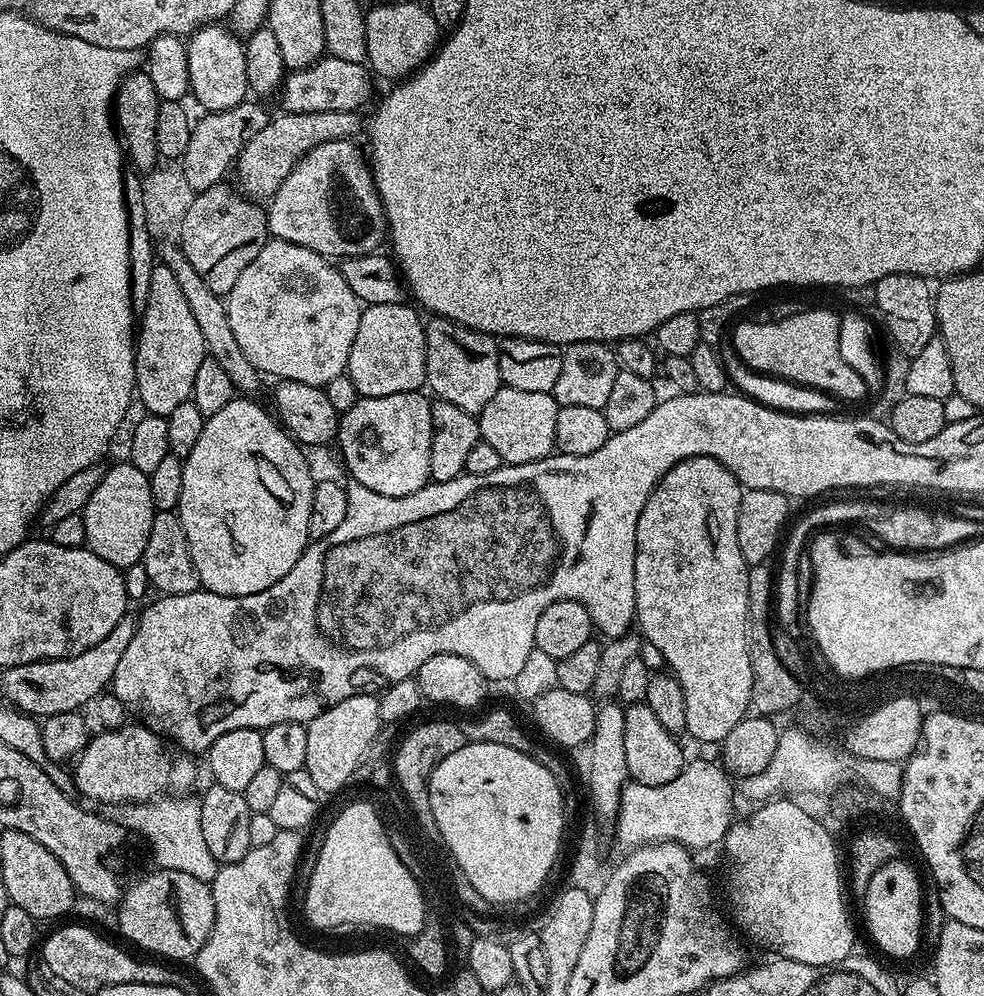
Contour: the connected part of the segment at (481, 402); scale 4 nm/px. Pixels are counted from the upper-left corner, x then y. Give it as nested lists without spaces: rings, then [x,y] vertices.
[[[432,318],[424,329],[426,342],[426,370],[424,378],[427,387],[432,387],[431,395],[437,400],[445,400],[458,410],[478,414],[498,394],[502,387],[500,378],[500,346],[497,337],[487,332],[475,332],[464,328],[452,320]]]

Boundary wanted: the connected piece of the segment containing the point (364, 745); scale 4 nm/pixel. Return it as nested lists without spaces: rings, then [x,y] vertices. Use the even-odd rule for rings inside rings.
[[[365,694],[346,698],[330,706],[318,718],[306,725],[306,762],[304,768],[314,778],[322,794],[336,792],[348,784],[348,779],[355,777],[364,757],[369,755],[372,743],[380,732],[380,701],[375,695]]]

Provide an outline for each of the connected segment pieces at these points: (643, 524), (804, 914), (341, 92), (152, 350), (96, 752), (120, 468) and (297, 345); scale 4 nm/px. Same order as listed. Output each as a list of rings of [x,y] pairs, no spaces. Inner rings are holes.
[[[691,456],[674,465],[658,486],[646,498],[646,506],[642,506],[642,514],[638,514],[638,530],[636,531],[636,557],[634,558],[634,602],[636,603],[635,623],[640,624],[639,635],[669,664],[671,675],[682,686],[682,694],[686,698],[687,735],[701,740],[704,744],[719,745],[730,734],[730,730],[738,726],[749,715],[752,702],[752,671],[750,670],[750,650],[748,649],[748,569],[750,565],[742,558],[742,550],[738,550],[738,506],[742,485],[722,462],[709,456]]]
[[[773,798],[761,803],[757,812],[749,814],[745,820],[737,819],[731,825],[722,841],[724,856],[728,859],[728,900],[736,911],[735,927],[745,932],[756,944],[769,948],[772,954],[785,960],[802,962],[806,966],[826,966],[827,964],[840,964],[853,955],[852,928],[848,925],[848,912],[844,909],[844,896],[840,893],[840,860],[836,857],[836,844],[833,833],[824,827],[819,819],[815,820],[806,809],[792,798]]]
[[[324,56],[310,67],[293,69],[285,75],[280,91],[281,109],[290,113],[355,112],[363,109],[372,86],[371,75],[364,64]]]
[[[157,263],[150,278],[150,298],[146,298],[146,310],[138,316],[136,349],[136,391],[145,413],[167,418],[170,410],[182,406],[192,398],[194,377],[198,366],[206,359],[204,335],[198,330],[198,321],[190,311],[190,302],[178,286],[178,278],[163,263]]]
[[[128,722],[123,728],[100,730],[97,736],[95,733],[89,739],[88,745],[74,761],[76,792],[80,796],[82,794],[92,800],[101,800],[104,804],[116,804],[115,806],[152,802],[165,794],[188,794],[196,784],[196,764],[192,760],[195,759],[191,755],[177,754],[163,736],[152,732],[144,724]]]
[[[127,462],[116,464],[113,468],[105,467],[102,482],[98,482],[94,494],[90,494],[90,502],[86,502],[82,513],[86,547],[98,554],[98,558],[121,570],[141,563],[156,513],[154,498],[150,498],[148,473]]]
[[[269,239],[258,258],[238,274],[238,282],[234,282],[234,290],[228,292],[226,303],[230,330],[234,330],[238,346],[242,346],[242,354],[246,354],[265,377],[277,376],[275,379],[280,382],[293,380],[323,386],[330,378],[345,375],[350,346],[354,346],[354,334],[358,334],[362,305],[329,257],[319,256],[314,250],[306,250],[306,246],[294,242]]]

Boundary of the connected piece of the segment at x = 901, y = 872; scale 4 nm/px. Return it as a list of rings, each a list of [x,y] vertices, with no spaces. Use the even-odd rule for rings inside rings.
[[[904,858],[891,860],[876,871],[874,878],[870,878],[862,904],[868,932],[886,955],[904,960],[919,950],[925,935],[925,893],[920,892],[920,880]]]

